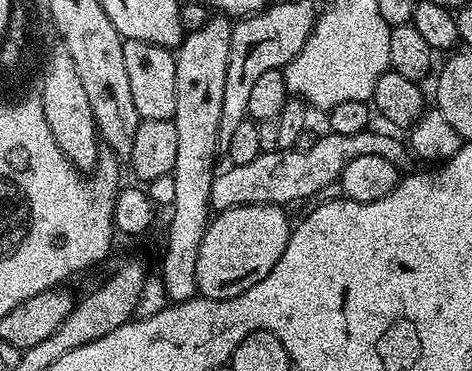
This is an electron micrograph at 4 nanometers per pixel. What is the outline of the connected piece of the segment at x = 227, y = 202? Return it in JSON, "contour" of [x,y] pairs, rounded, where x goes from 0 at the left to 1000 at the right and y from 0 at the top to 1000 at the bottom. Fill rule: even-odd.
{"contour":[[[784,345],[765,358],[744,358],[742,364],[720,364],[706,353],[682,358],[669,377],[665,396],[631,404],[572,404],[555,407],[540,431],[525,442],[487,445],[485,458],[453,466],[451,493],[447,496],[447,528],[443,531],[445,558],[453,569],[466,571],[485,566],[492,555],[549,555],[568,550],[572,555],[610,558],[610,544],[629,544],[636,534],[663,534],[678,512],[689,512],[697,499],[712,493],[722,477],[727,453],[744,442],[744,431],[761,431],[767,420],[809,420],[816,431],[828,431],[828,442],[843,447],[843,456],[860,456],[862,420],[867,410],[860,385],[824,361],[794,356],[797,348]]]}

